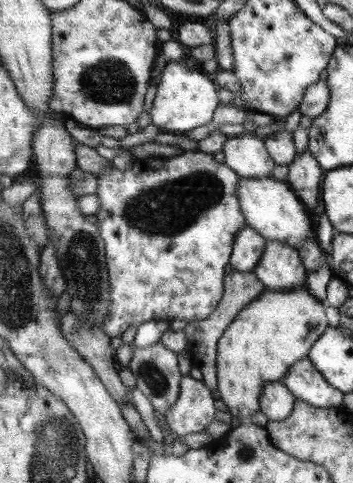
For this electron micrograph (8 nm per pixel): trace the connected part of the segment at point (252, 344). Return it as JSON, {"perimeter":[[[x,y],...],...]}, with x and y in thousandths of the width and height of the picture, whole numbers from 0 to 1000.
{"perimeter":[[[858,588],[819,602],[751,600],[728,621],[711,623],[671,648],[657,671],[626,694],[612,720],[612,805],[654,865],[700,872],[705,861],[728,855],[751,793],[796,791],[830,754],[873,737],[898,700],[932,679],[918,636]]]}

